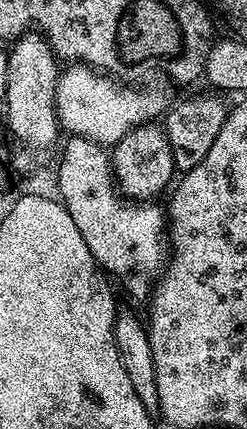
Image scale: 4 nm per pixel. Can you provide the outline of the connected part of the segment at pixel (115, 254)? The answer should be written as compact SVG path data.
M69 137L63 143L58 166L59 162L60 175L56 178L60 185L58 198L70 212L70 220L74 220L78 232L82 232L86 248L90 248L100 269L119 289L121 286L132 298L147 299L170 254L165 211L161 207L159 210L155 201L138 202L121 195L112 173L109 151L99 142Z

